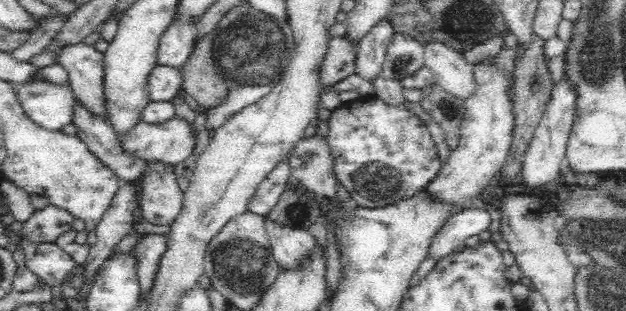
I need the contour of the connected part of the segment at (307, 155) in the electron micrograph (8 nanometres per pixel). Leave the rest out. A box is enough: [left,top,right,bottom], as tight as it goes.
[287,134,338,200]

